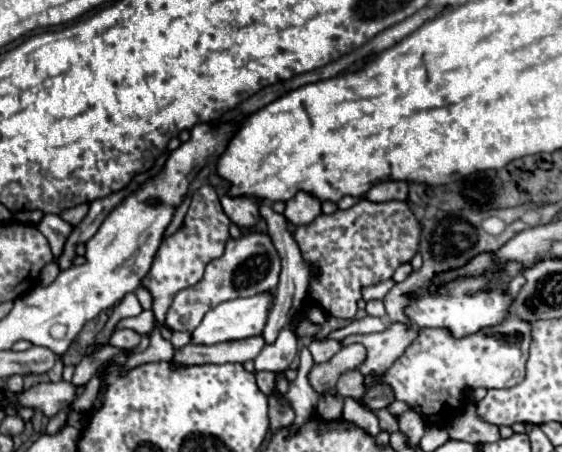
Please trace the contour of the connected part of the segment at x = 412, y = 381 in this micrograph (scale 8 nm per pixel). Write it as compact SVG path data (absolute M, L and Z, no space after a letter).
M511 316L505 320L501 328L485 328L473 336L465 336L465 340L453 340L449 332L441 332L441 328L423 328L419 336L407 346L401 358L395 360L395 364L385 372L383 382L389 384L395 390L395 398L407 402L415 412L421 414L425 422L431 424L447 424L451 414L457 412L459 406L463 406L463 390L467 388L511 388L519 384L525 378L525 360L529 354L529 342L531 342L531 324Z

